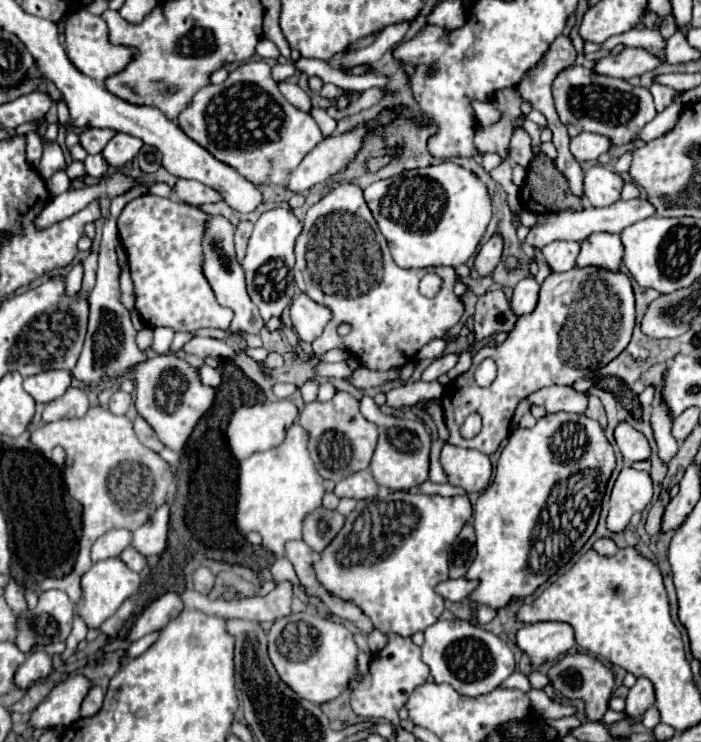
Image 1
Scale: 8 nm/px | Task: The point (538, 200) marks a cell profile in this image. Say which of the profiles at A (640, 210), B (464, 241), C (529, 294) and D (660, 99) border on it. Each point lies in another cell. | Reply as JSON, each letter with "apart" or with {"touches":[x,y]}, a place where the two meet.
{"A":{"touches":[559,210]},"B":"apart","C":"apart","D":"apart"}

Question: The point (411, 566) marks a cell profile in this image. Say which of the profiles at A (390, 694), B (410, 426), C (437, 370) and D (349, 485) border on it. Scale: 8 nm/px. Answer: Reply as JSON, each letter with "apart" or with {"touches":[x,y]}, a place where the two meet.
{"A":{"touches":[398,634]},"B":{"touches":[394,490]},"C":"apart","D":{"touches":[369,497]}}

